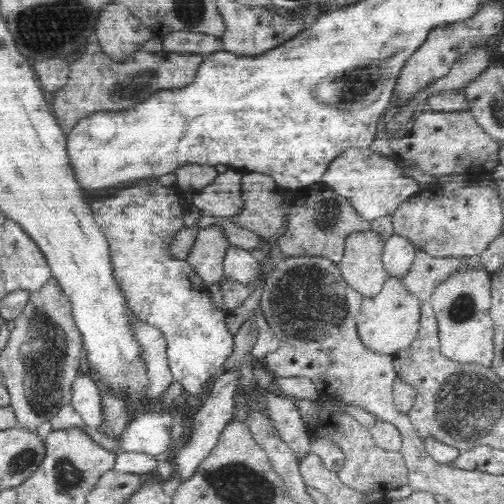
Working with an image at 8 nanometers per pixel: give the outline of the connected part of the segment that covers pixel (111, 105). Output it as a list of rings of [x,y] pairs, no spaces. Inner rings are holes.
[[[94,39],[86,45],[81,58],[71,64],[66,85],[53,93],[54,101],[50,105],[52,114],[57,119],[64,134],[67,135],[80,120],[93,113],[126,111],[162,90],[178,89],[190,85],[197,78],[198,71],[204,60],[205,55],[200,54],[176,54],[165,51],[147,52],[142,50],[132,53],[132,56],[128,60],[124,60],[124,62],[115,62],[102,51],[100,43]]]

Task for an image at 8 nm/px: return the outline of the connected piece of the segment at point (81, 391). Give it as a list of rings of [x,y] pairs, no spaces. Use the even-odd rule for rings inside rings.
[[[79,372],[72,383],[71,402],[76,412],[90,428],[98,429],[104,422],[104,409],[100,388],[96,380],[86,374]]]

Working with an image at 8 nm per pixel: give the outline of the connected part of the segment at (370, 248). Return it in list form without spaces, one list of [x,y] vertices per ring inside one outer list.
[[[373,230],[354,232],[346,238],[339,269],[347,285],[363,297],[374,298],[386,282],[387,271],[381,260],[384,244]]]

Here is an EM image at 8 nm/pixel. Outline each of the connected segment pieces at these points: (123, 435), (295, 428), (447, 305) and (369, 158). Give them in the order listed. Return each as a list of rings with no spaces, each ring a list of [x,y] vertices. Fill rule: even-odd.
[[[148,412],[136,413],[128,426],[118,436],[119,450],[124,452],[145,452],[156,456],[171,452],[170,431],[174,418],[167,414]]]
[[[265,392],[266,414],[275,424],[281,439],[292,449],[297,458],[310,453],[310,436],[308,428],[302,421],[298,407],[294,407],[294,399]]]
[[[476,268],[456,271],[436,285],[429,300],[439,325],[440,352],[459,364],[476,363],[490,367],[494,336],[490,274]]]
[[[347,148],[329,165],[323,174],[326,183],[338,195],[344,196],[366,220],[376,220],[393,212],[407,199],[420,193],[418,182],[406,177],[392,156],[382,155],[368,148]]]

